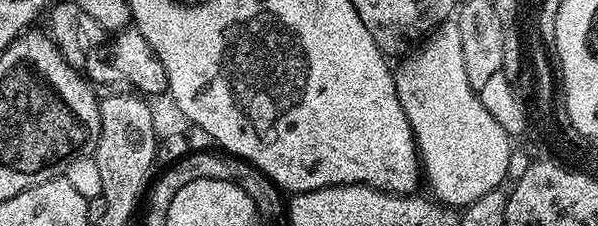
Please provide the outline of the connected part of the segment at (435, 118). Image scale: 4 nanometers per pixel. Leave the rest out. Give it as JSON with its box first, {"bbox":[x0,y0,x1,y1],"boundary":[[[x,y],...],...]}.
{"bbox":[394,19,513,207],"boundary":[[[451,19],[444,21],[414,52],[404,56],[398,65],[394,70],[397,99],[401,99],[401,107],[411,124],[421,169],[426,184],[427,181],[431,184],[430,196],[444,207],[466,207],[481,199],[481,195],[500,188],[507,177],[507,168],[511,165],[513,141],[498,126],[493,115],[485,111],[478,92],[471,89],[469,79],[465,79],[465,55],[461,55],[461,31],[458,24]]]}

